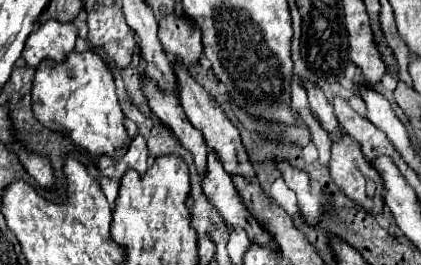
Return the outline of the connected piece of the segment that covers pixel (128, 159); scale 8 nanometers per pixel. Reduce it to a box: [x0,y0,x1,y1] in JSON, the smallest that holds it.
[31,49,147,179]

